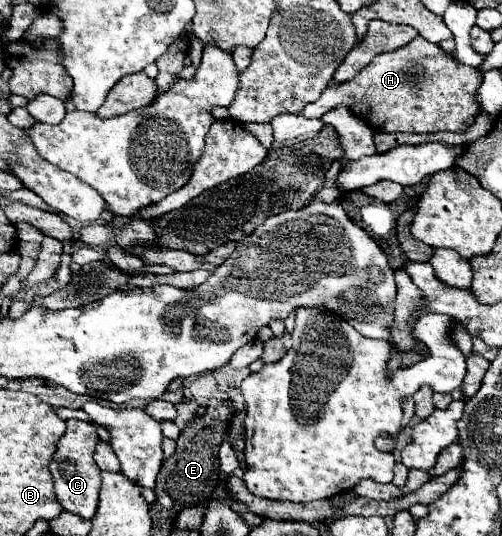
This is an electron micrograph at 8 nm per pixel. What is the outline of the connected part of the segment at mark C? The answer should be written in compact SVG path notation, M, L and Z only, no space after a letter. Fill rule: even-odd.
M66 421L66 425L68 429L58 443L58 451L54 459L50 461L50 471L54 475L54 491L60 505L66 511L80 515L82 519L92 519L98 509L98 493L102 485L102 475L98 471L98 465L92 459L94 449L98 445L98 433L92 423Z

